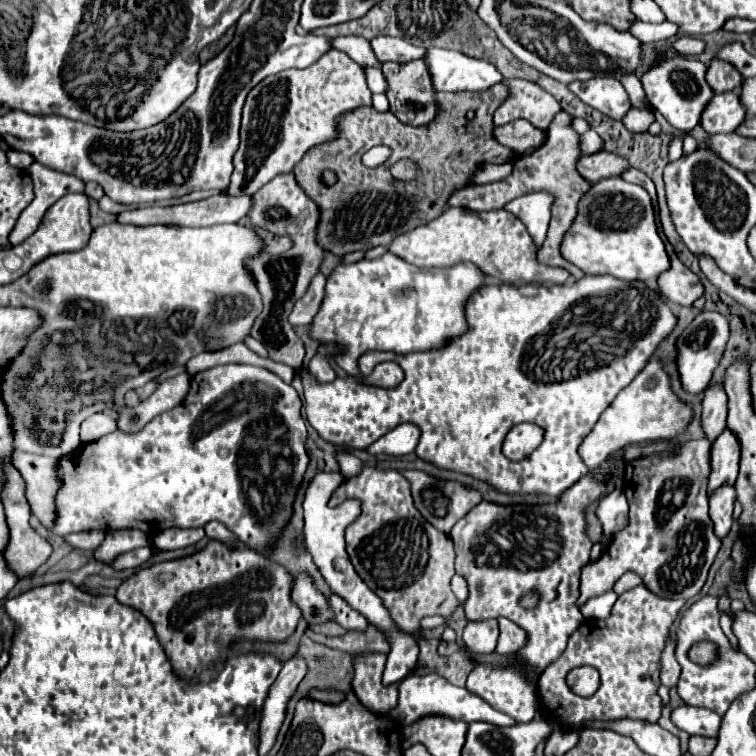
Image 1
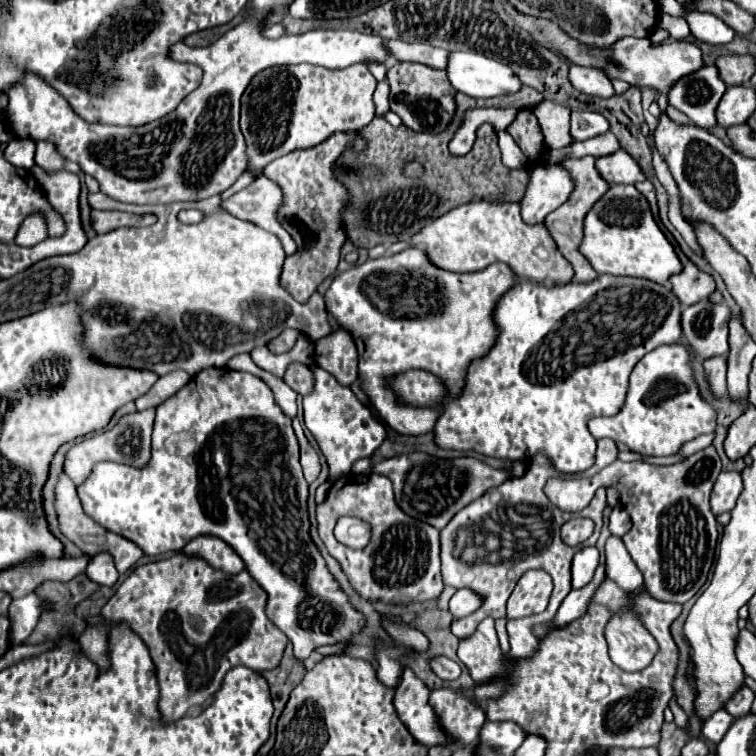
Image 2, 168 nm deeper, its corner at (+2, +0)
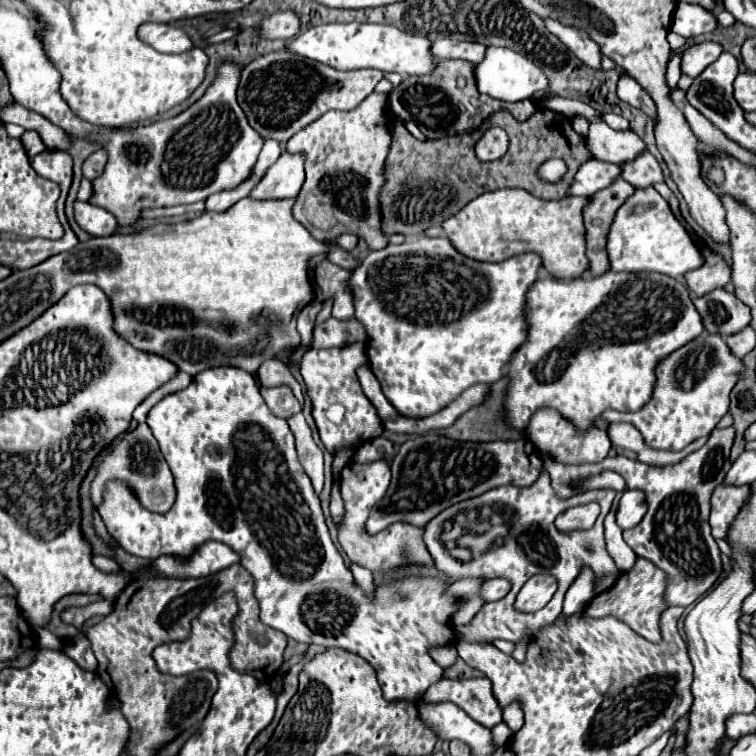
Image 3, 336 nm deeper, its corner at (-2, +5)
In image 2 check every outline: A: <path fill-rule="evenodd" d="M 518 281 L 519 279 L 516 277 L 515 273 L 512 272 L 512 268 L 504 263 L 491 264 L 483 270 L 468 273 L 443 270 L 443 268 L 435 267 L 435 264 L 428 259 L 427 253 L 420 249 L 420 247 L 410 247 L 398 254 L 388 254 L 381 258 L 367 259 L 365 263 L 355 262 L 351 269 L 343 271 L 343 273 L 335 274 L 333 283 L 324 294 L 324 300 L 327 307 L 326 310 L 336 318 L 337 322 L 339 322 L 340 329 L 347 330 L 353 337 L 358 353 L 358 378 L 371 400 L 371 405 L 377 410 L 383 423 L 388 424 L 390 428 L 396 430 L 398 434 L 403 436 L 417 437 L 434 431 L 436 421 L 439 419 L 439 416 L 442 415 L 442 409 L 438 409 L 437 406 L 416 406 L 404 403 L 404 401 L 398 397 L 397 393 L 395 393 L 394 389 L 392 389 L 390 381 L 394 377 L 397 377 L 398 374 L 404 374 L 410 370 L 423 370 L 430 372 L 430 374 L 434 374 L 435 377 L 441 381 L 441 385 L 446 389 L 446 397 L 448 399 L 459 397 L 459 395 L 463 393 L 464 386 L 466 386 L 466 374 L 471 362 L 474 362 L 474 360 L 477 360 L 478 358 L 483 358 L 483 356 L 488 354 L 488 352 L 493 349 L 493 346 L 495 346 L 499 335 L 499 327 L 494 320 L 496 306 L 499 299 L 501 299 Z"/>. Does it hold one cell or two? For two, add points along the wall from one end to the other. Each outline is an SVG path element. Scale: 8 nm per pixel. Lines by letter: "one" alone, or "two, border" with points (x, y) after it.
A: one

